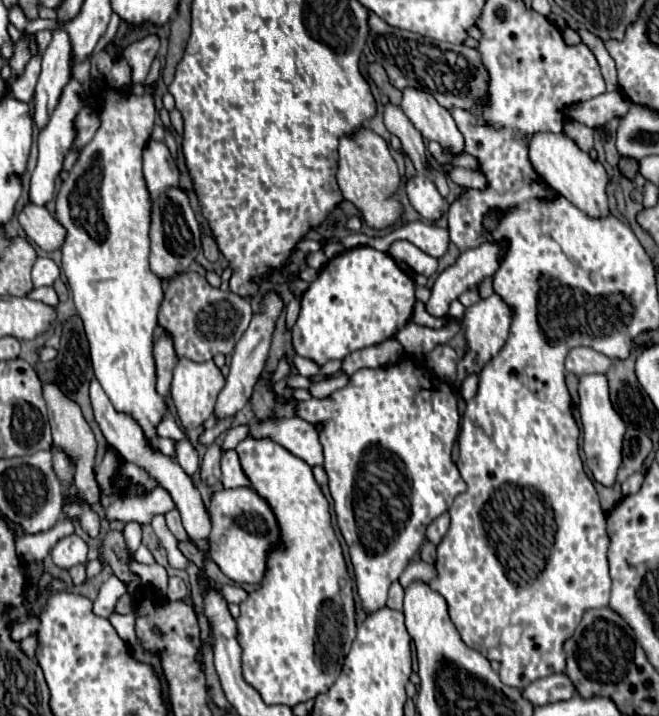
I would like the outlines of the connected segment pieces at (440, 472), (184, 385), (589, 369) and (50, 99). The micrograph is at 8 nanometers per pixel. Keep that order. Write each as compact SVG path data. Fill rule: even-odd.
M403 357L389 367L357 371L345 389L325 399L299 401L295 415L325 425L321 447L337 525L349 547L361 605L375 613L385 607L389 585L419 551L427 525L467 489L451 459L459 433L457 397L415 357ZM375 471L393 475L393 481L379 475L391 489L389 497L373 495Z
M181 357L179 363L175 365L173 371L173 383L171 383L171 395L179 413L179 419L183 421L185 429L195 429L199 425L203 425L215 411L215 401L219 391L225 385L225 377L221 375L219 367L213 361L205 361L205 363L195 363L187 357Z
M587 347L571 349L571 353L567 355L567 361L565 361L567 371L575 373L575 375L607 373L609 365L611 365L609 357L605 357L601 353L595 353L593 349L587 349Z
M55 29L53 39L47 45L41 57L41 75L35 87L35 123L39 129L47 125L47 117L51 117L51 109L55 109L55 101L59 101L59 93L69 77L71 63L71 45L69 33L65 29Z

